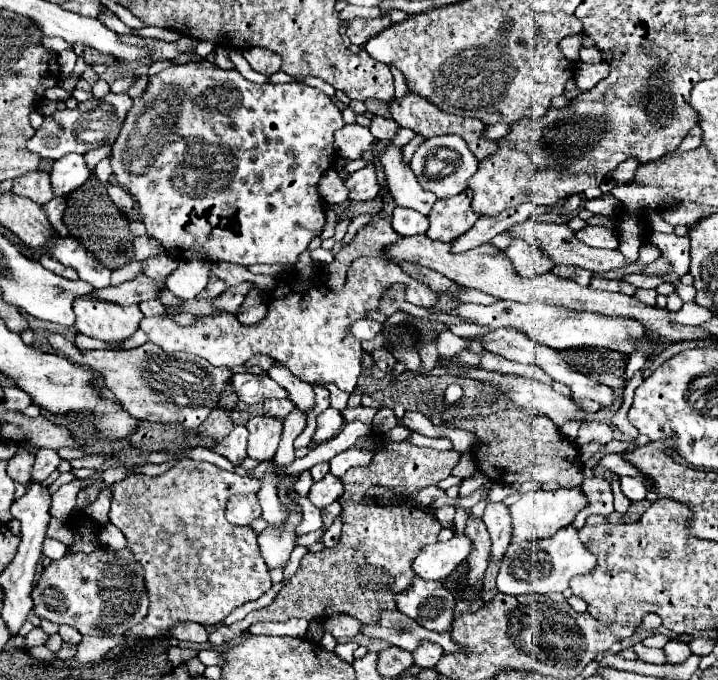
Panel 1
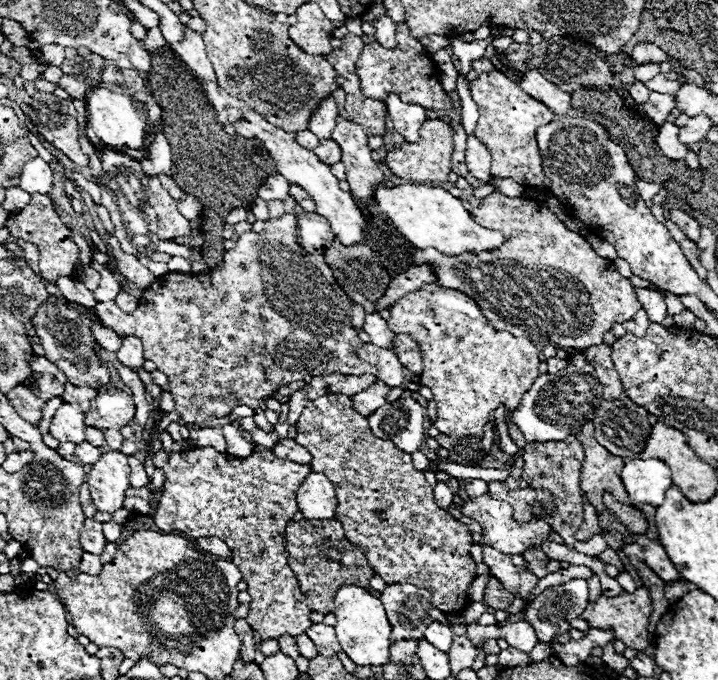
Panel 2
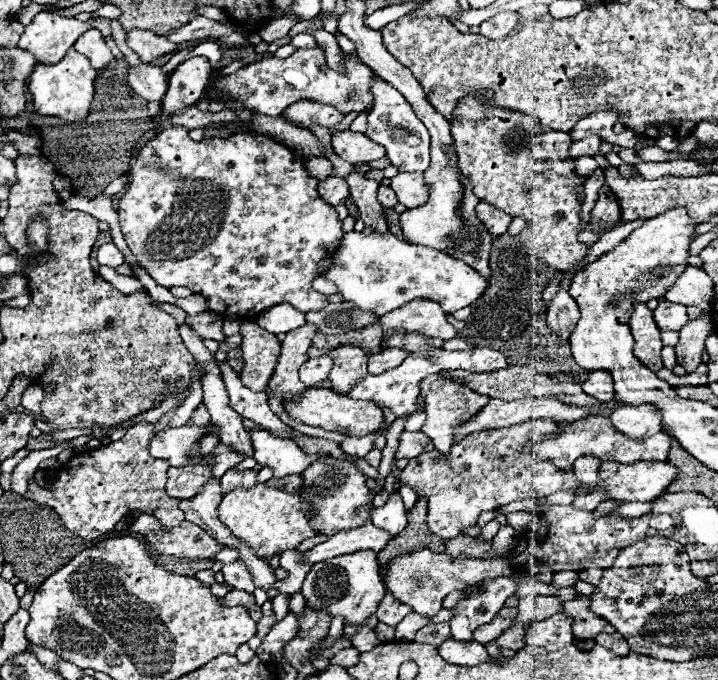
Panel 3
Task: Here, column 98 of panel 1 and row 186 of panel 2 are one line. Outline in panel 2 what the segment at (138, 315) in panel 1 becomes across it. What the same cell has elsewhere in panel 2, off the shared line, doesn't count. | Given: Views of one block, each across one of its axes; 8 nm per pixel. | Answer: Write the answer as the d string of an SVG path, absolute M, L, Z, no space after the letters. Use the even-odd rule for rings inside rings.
M204 84L204 92L210 100L210 104L214 106L216 110L216 116L218 116L218 122L220 124L226 124L226 106L234 106L234 108L240 108L244 110L244 120L236 124L236 134L240 136L246 136L246 138L258 138L264 142L264 146L268 148L272 160L276 162L278 166L278 172L288 180L288 182L294 182L298 186L302 186L310 198L316 202L316 214L324 216L328 222L330 222L330 228L332 228L332 234L344 244L344 246L354 246L354 244L364 244L364 214L362 210L358 208L358 204L354 202L354 196L350 192L344 192L340 190L340 184L336 180L336 176L330 172L330 166L320 162L318 156L312 152L312 150L306 150L302 148L296 140L294 140L294 134L292 132L286 132L270 122L266 122L260 114L252 112L242 100L226 94L220 86L216 84Z

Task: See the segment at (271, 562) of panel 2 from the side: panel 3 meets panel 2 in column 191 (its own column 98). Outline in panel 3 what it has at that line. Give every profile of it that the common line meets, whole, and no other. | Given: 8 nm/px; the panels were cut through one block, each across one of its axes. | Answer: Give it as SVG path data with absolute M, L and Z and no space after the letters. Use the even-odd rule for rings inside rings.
M138 422L130 426L124 438L72 456L64 468L50 478L50 490L32 482L30 492L26 492L24 498L54 508L66 528L84 540L94 540L114 530L122 518L136 510L156 516L162 524L174 528L174 524L184 520L184 512L178 508L180 500L168 496L164 490L170 464L150 456L150 440L156 432L156 422Z

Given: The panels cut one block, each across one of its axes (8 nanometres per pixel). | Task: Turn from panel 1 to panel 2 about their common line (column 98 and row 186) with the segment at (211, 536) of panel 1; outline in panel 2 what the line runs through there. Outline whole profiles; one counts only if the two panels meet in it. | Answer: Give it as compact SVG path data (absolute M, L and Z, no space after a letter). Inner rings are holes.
M640 178L636 180L636 192L638 192L644 201L651 200L661 188L661 184L647 182Z

